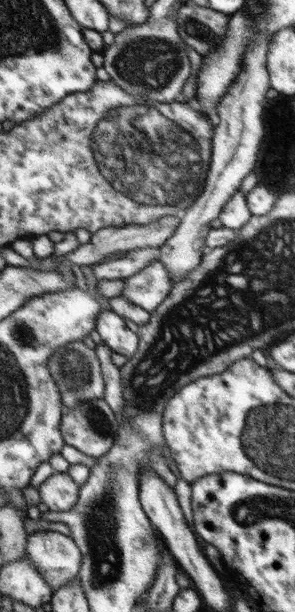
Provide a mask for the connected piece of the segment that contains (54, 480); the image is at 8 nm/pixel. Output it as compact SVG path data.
M54 472L39 487L41 502L47 504L51 511L67 512L78 501L79 486L67 472Z

